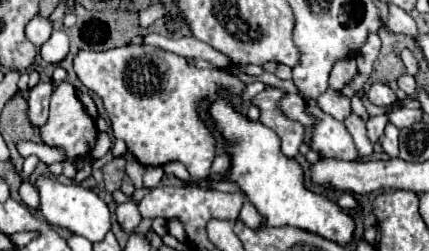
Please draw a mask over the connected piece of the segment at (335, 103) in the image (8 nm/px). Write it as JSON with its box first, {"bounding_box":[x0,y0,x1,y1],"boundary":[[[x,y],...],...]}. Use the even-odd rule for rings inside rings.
{"bounding_box":[318,89,350,121],"boundary":[[[328,89],[322,97],[318,97],[318,105],[338,121],[344,121],[350,115],[350,99],[334,89]]]}

